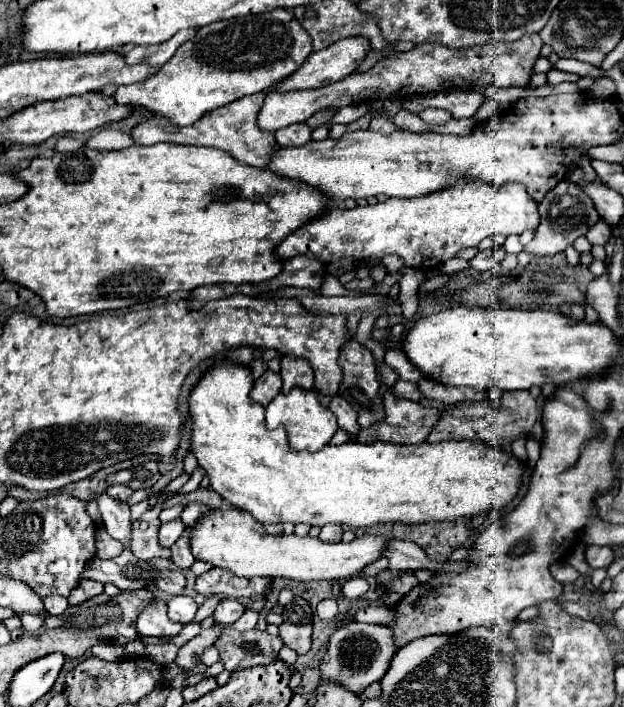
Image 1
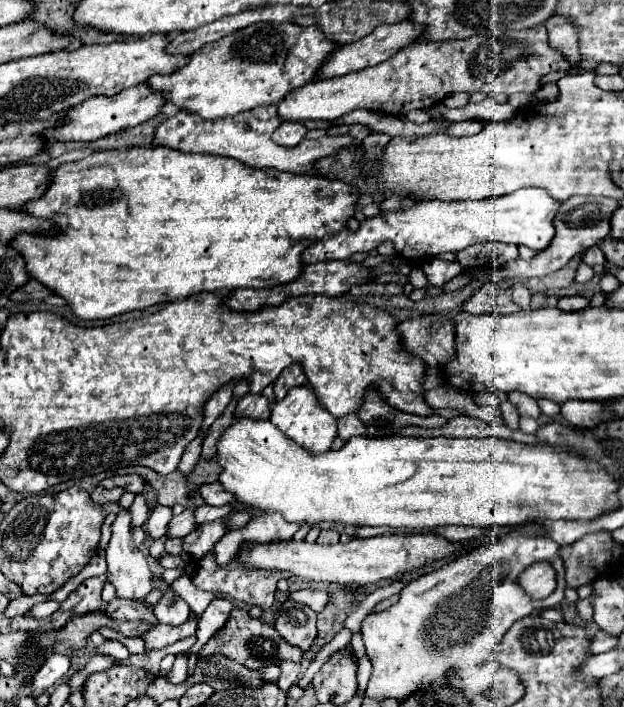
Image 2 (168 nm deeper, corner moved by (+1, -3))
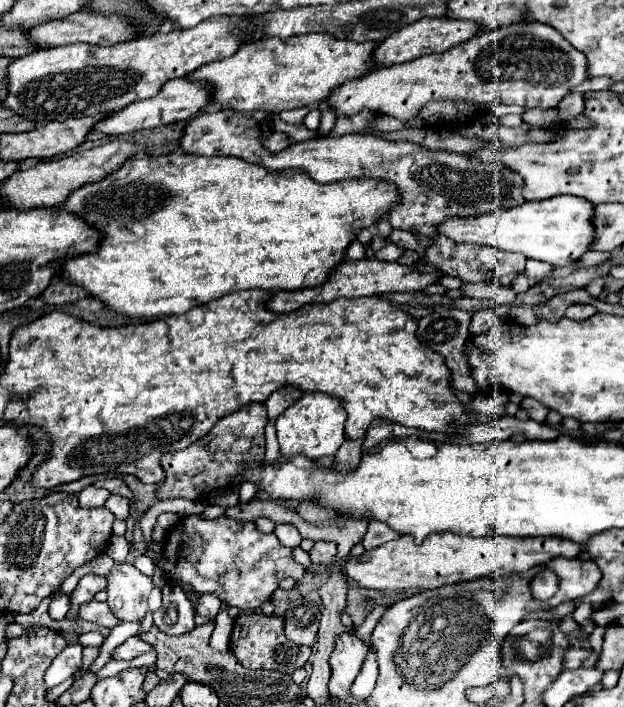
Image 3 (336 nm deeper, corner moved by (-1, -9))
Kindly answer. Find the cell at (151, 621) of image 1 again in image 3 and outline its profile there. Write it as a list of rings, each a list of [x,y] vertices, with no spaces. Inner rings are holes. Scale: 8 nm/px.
[[[92,600],[90,604],[84,604],[84,608],[80,608],[80,616],[88,622],[94,622],[94,624],[106,626],[106,628],[114,628],[120,624],[120,618],[116,618],[114,612],[110,612],[106,602]]]

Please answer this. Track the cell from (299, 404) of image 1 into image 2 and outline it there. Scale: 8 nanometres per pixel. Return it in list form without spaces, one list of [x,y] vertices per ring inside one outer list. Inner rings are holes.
[[[310,386],[292,388],[280,402],[276,402],[272,408],[270,422],[278,426],[290,440],[294,440],[302,448],[308,448],[310,452],[328,452],[334,438],[338,436],[336,418],[318,402],[314,388]]]

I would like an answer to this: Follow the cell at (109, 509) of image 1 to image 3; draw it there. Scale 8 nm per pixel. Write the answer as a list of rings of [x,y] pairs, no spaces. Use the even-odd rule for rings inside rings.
[[[114,564],[108,580],[108,604],[120,620],[142,620],[148,612],[148,596],[154,588],[152,580],[134,564]]]

